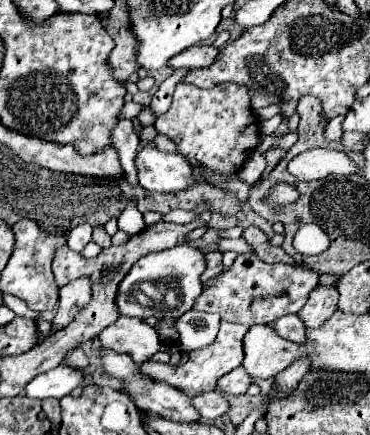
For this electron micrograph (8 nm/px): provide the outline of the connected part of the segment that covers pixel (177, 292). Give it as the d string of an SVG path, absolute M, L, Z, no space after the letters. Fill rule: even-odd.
M176 245L172 249L166 251L158 251L158 253L148 253L146 257L138 259L132 269L128 271L128 275L120 281L118 285L118 293L116 293L116 309L120 315L126 317L158 317L158 319L168 319L168 317L180 317L180 313L186 313L188 309L192 309L194 299L200 295L202 283L200 283L200 275L204 271L204 253L198 251L192 245ZM166 279L174 279L174 287L168 287L168 295L172 295L172 299L164 299L162 303L156 303L154 307L142 307L138 303L132 301L136 285L142 281L166 281Z

